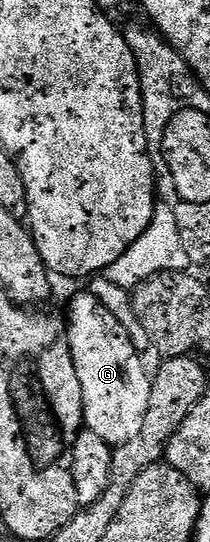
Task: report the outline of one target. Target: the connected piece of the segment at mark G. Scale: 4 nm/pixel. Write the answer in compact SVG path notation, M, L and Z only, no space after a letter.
M83 290L72 298L65 319L73 366L77 366L77 378L81 382L85 427L112 446L137 438L143 419L151 408L152 377L149 372L147 376L144 357L135 351L125 326L113 318L111 311L90 290Z

